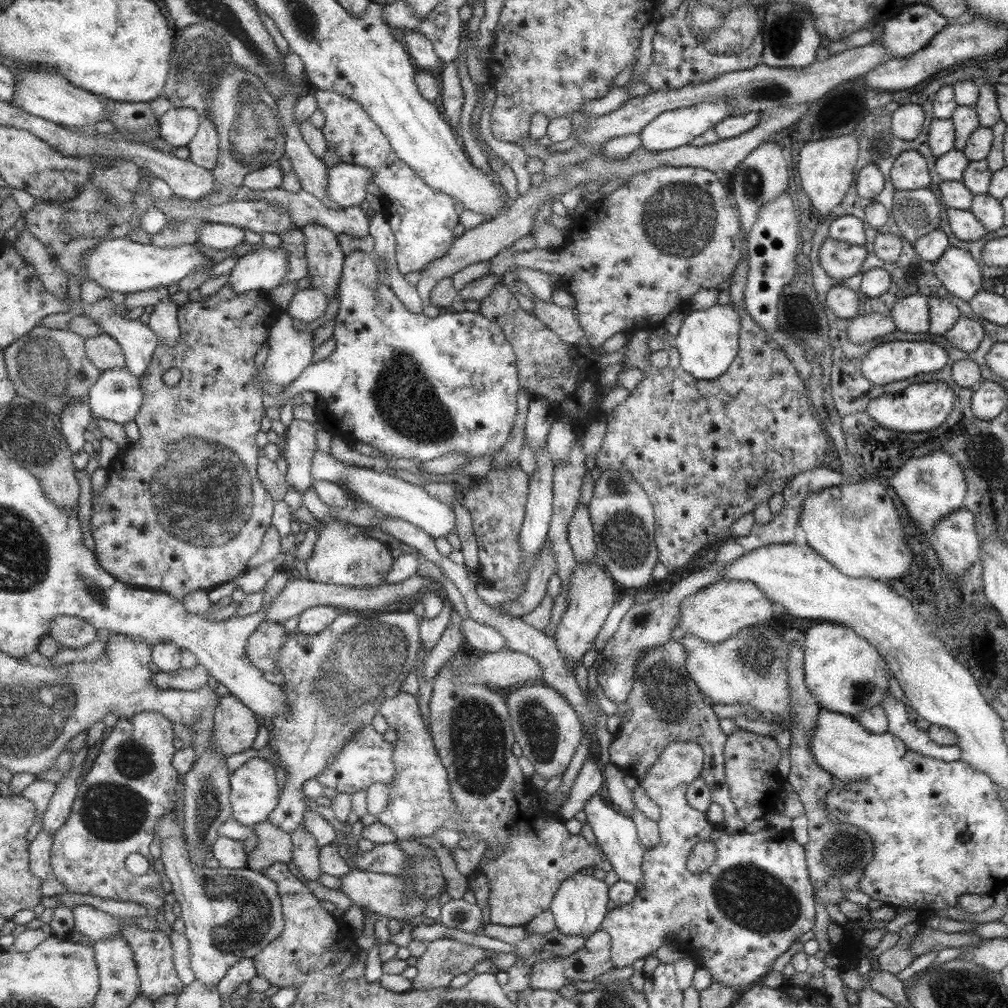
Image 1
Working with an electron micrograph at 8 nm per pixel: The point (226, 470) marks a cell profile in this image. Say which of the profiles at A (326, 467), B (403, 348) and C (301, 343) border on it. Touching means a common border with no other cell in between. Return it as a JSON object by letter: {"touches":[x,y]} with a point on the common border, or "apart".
{"A":"apart","B":{"touches":[264,399]},"C":{"touches":[272,327]}}

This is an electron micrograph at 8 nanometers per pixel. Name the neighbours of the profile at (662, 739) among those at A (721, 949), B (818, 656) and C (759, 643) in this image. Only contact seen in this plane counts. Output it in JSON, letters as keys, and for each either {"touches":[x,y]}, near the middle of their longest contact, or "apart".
{"A":{"touches":[670,743]},"B":"apart","C":{"touches":[688,673]}}

